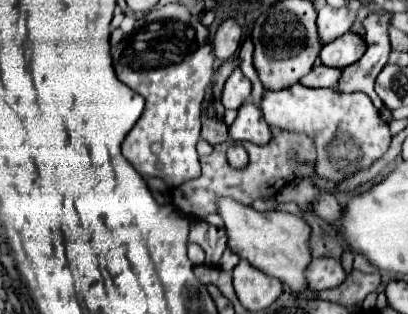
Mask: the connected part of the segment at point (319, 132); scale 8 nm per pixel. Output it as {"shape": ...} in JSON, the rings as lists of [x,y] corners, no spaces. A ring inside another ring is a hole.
{"shape":[[[297,82],[279,92],[267,90],[261,100],[261,112],[269,126],[309,136],[317,150],[317,176],[335,184],[365,166],[369,168],[391,144],[389,126],[381,120],[377,108],[365,92],[347,94],[335,88],[305,88]],[[325,136],[329,136],[329,142],[325,142]]]}

